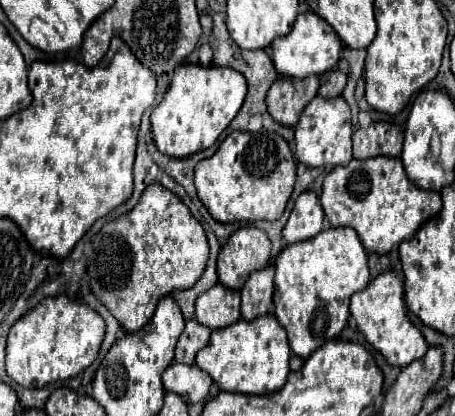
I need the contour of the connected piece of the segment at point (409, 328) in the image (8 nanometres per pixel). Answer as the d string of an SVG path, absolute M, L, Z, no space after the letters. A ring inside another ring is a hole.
M393 270L379 274L377 278L373 278L369 282L369 286L365 290L361 290L359 294L353 294L351 316L355 318L357 328L363 332L365 340L375 350L379 350L391 366L403 368L403 366L423 358L429 348L423 334L407 318L407 312L403 306L403 284Z

